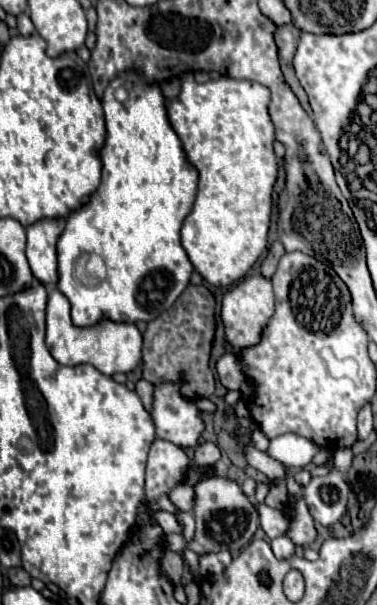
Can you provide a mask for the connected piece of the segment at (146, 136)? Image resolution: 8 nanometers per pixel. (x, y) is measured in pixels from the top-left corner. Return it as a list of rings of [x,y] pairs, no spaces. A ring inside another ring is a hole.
[[[123,73],[109,83],[103,95],[103,111],[107,135],[105,143],[99,149],[101,157],[101,185],[91,193],[89,201],[69,213],[63,233],[57,241],[57,289],[71,303],[71,321],[75,327],[93,327],[105,319],[115,323],[137,323],[137,321],[153,321],[163,311],[167,311],[173,301],[183,293],[189,285],[193,265],[181,247],[179,231],[189,215],[195,189],[197,189],[197,173],[187,165],[187,157],[183,157],[183,147],[179,145],[179,137],[171,125],[167,125],[167,113],[163,113],[165,97],[161,95],[157,85],[143,81],[137,73]],[[123,87],[127,91],[127,101],[121,103],[115,99],[115,89]],[[97,253],[107,263],[107,279],[97,285],[83,285],[73,275],[73,267],[79,255]]]

